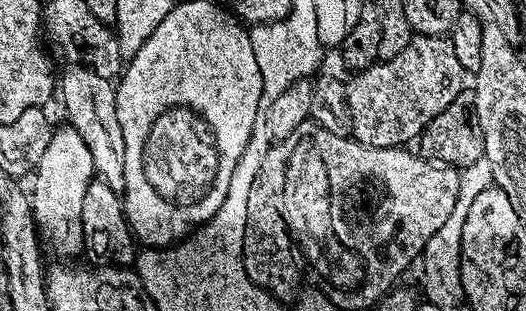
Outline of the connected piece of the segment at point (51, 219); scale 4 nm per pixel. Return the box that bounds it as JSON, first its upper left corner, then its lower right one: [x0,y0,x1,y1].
[32,127,95,256]

